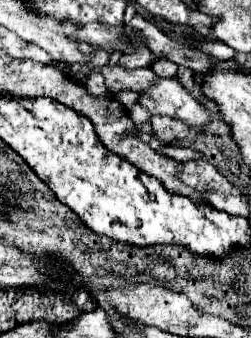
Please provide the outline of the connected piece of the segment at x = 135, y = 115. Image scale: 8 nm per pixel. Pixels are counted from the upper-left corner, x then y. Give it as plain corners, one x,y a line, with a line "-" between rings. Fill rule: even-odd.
134,104
132,110
130,110
130,118
132,118
136,124
144,124
144,122
150,122
152,114
148,114
148,110
144,110
144,106

